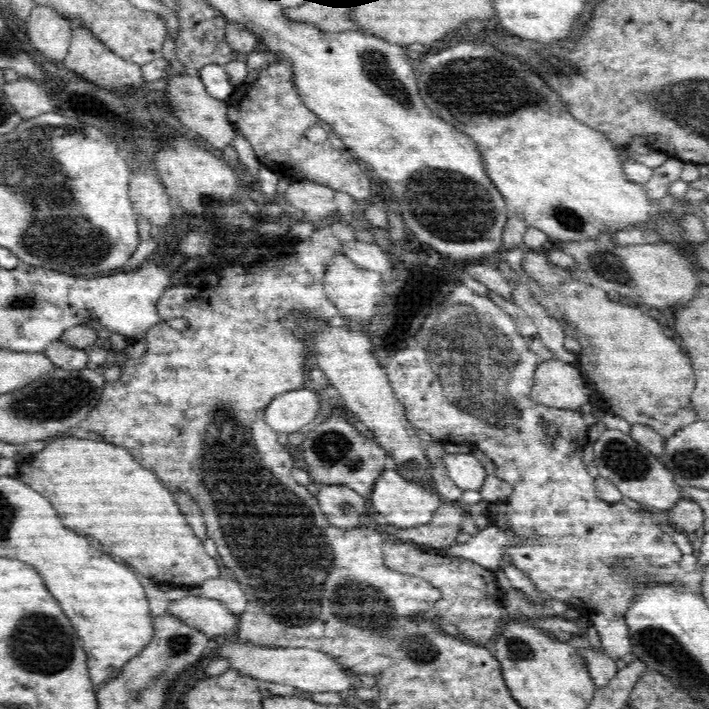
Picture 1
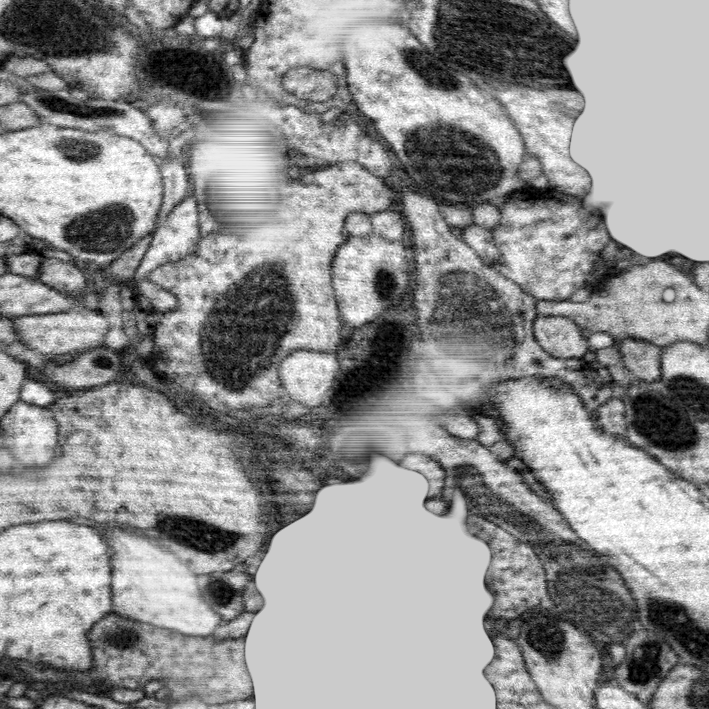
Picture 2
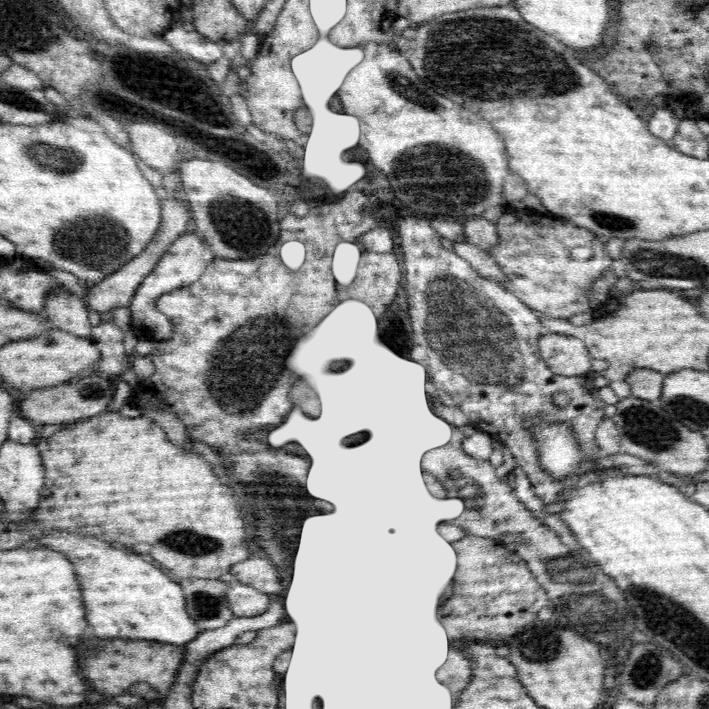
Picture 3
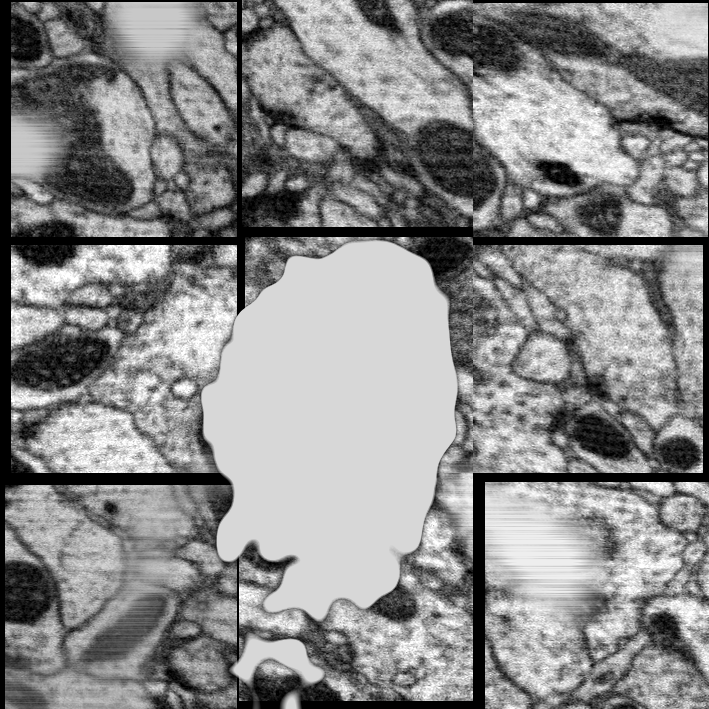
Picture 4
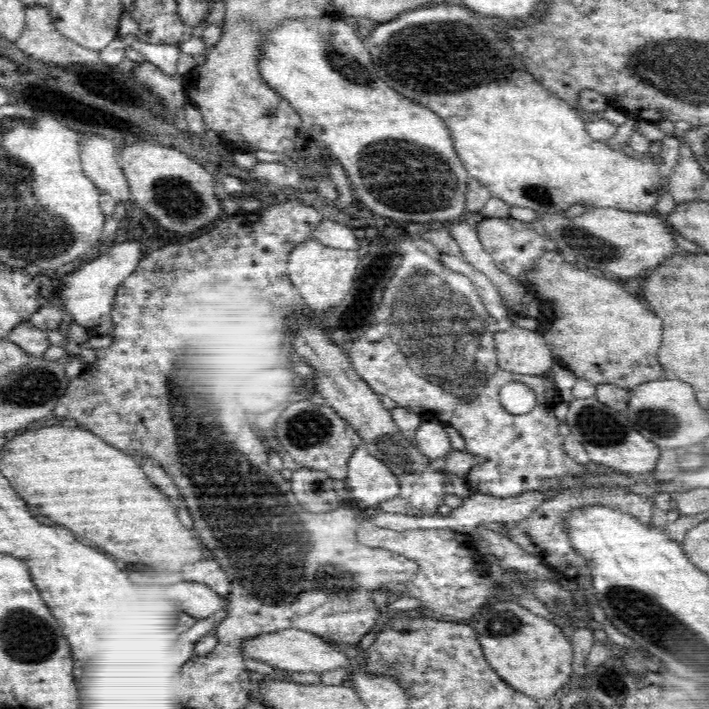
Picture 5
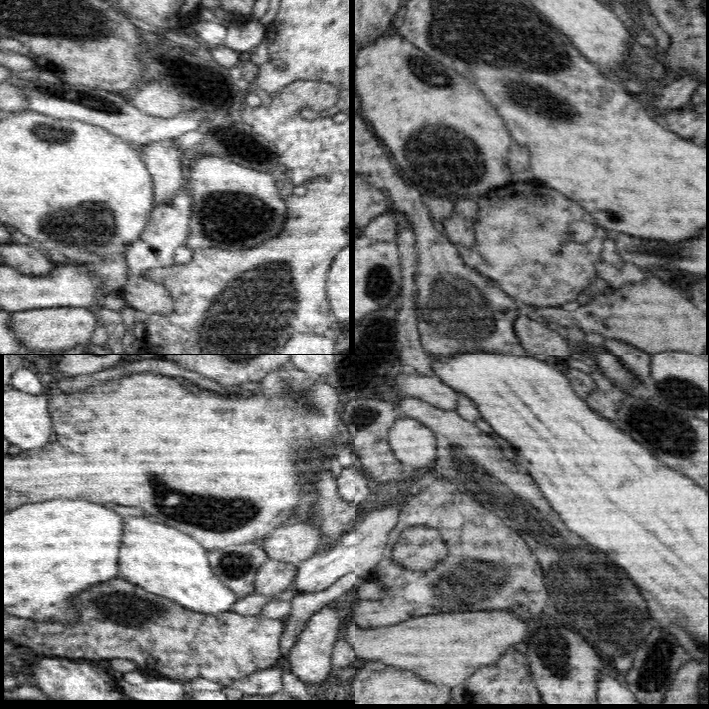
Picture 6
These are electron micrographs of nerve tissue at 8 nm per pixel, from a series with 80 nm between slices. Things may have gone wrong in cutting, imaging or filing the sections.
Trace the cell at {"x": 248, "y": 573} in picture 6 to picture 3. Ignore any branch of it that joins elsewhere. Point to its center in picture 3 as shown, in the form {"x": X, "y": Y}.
{"x": 205, "y": 598}

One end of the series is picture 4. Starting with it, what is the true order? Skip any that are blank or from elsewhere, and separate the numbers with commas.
4, 1, 5, 3, 2, 6

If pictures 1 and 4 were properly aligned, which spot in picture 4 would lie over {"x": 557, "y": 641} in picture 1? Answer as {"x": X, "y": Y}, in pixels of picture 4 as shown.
{"x": 552, "y": 621}

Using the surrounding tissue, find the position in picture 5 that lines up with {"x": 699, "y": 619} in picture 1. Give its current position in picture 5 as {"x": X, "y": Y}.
{"x": 676, "y": 577}

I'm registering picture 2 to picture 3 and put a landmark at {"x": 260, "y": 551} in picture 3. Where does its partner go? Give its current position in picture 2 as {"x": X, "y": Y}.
{"x": 262, "y": 545}

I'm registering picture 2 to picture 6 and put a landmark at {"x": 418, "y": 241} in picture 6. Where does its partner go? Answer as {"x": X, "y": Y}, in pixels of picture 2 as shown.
{"x": 431, "y": 247}

